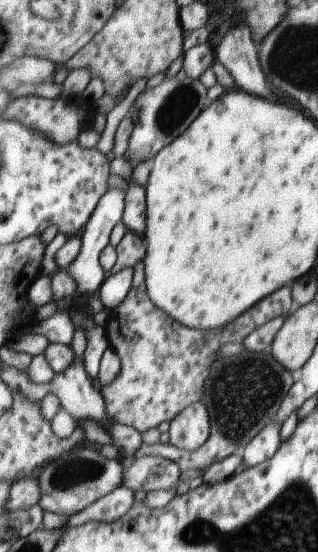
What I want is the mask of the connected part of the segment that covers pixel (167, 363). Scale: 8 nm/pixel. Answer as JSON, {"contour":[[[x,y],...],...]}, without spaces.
{"contour":[[[127,231],[116,247],[117,261],[108,274],[116,274],[122,268],[132,268],[133,282],[126,297],[110,311],[104,326],[109,348],[120,359],[120,372],[108,386],[100,387],[105,403],[105,414],[116,423],[130,426],[142,434],[161,422],[173,421],[182,410],[201,401],[206,378],[216,361],[216,352],[227,341],[242,341],[254,329],[277,317],[286,317],[295,307],[291,288],[282,286],[268,294],[262,301],[248,308],[241,317],[230,322],[222,330],[199,330],[184,327],[166,315],[146,295],[144,278],[145,244],[142,236]]]}

